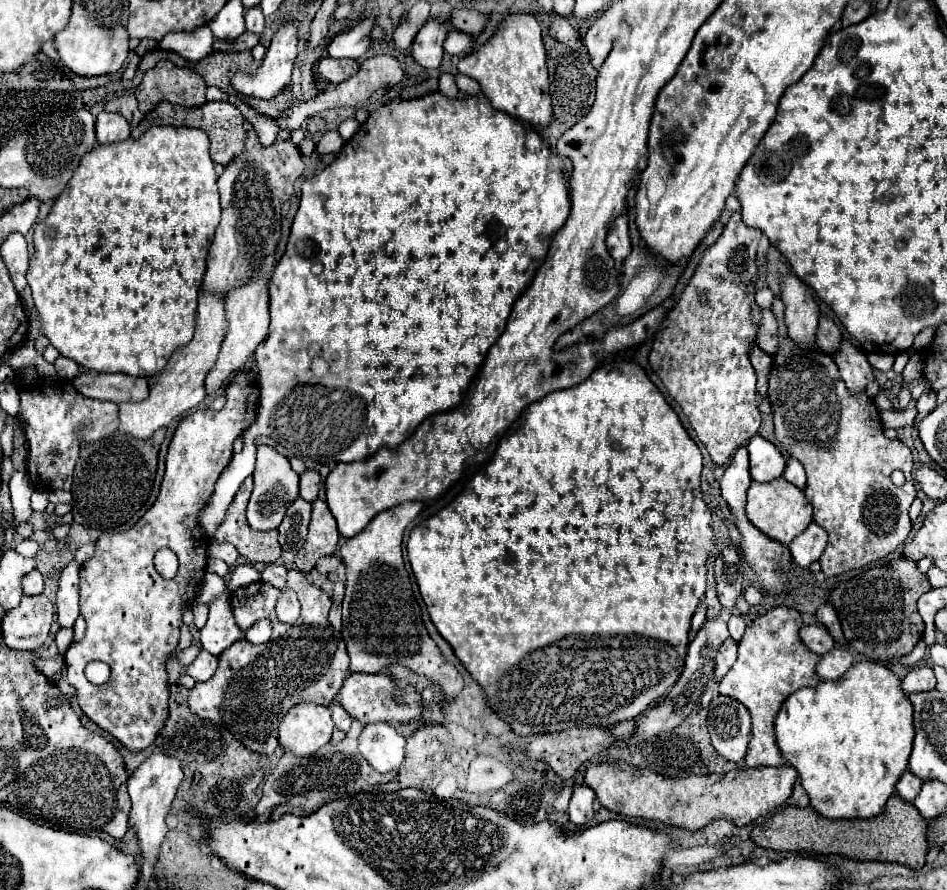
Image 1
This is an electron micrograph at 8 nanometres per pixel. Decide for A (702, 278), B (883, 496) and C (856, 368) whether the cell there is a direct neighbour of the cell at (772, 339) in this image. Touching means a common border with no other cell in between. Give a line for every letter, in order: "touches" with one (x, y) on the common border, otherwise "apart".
A: touches (759, 326)
B: touches (778, 331)
C: apart

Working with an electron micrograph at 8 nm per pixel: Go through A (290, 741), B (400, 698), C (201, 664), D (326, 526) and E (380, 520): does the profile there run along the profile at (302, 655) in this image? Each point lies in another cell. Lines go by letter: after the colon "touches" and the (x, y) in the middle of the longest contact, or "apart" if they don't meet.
A: touches (288, 711)
B: touches (342, 685)
C: touches (211, 675)
D: touches (298, 570)
E: touches (346, 650)

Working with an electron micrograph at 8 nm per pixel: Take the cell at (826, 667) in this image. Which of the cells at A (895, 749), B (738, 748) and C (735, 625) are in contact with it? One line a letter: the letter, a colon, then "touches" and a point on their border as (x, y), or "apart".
A: touches (840, 676)
B: apart
C: apart

